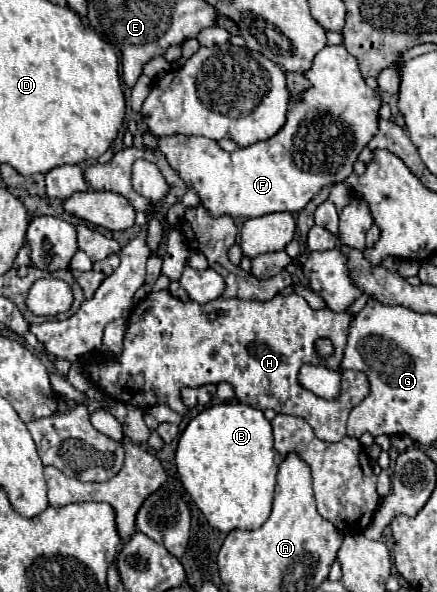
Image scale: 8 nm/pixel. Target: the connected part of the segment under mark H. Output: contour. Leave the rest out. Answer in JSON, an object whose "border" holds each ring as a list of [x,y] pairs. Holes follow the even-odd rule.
{"border":[[[169,290],[147,294],[147,298],[133,308],[133,314],[127,320],[121,358],[101,358],[99,354],[89,358],[85,362],[89,378],[113,400],[137,408],[169,404],[181,415],[189,411],[179,398],[181,388],[227,382],[233,386],[239,402],[259,410],[273,408],[275,412],[303,418],[319,440],[339,442],[345,436],[345,424],[351,408],[369,392],[365,374],[343,370],[341,394],[335,400],[323,400],[299,386],[297,372],[307,362],[339,370],[345,348],[345,332],[353,318],[351,314],[335,314],[327,308],[311,310],[299,294],[277,294],[269,302],[217,298],[209,302],[209,310],[217,312],[215,322],[209,322],[203,310],[207,310],[203,304],[173,298]],[[321,338],[329,338],[335,346],[335,352],[329,358],[323,358],[317,352],[315,344]]]}

